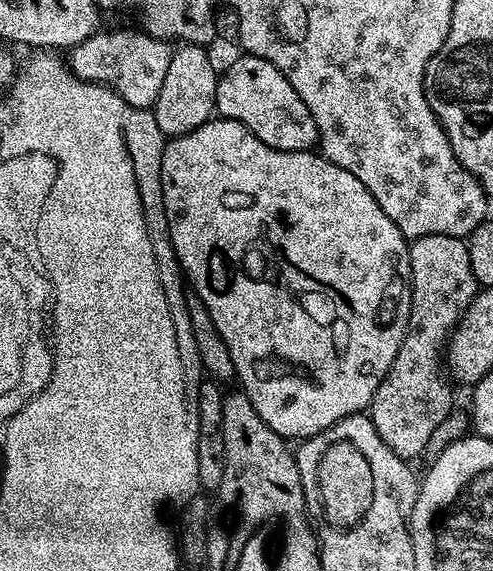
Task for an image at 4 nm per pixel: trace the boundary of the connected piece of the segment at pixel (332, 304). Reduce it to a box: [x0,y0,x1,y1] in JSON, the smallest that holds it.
[161,117,413,441]

